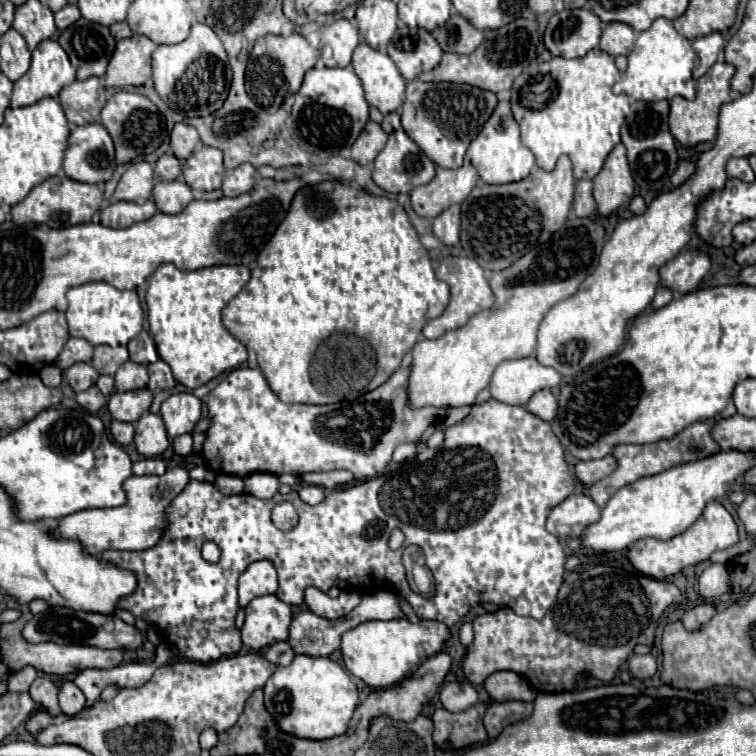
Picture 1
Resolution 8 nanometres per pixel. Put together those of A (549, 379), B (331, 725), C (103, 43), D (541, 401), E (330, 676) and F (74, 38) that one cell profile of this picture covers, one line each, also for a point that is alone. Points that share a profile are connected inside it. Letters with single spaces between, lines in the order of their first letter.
A
B E
C F
D

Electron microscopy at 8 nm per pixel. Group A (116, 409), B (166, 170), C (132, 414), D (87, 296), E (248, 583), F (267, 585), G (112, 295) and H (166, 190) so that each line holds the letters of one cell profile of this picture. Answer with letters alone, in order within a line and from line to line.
A C
B
D G
E F
H

